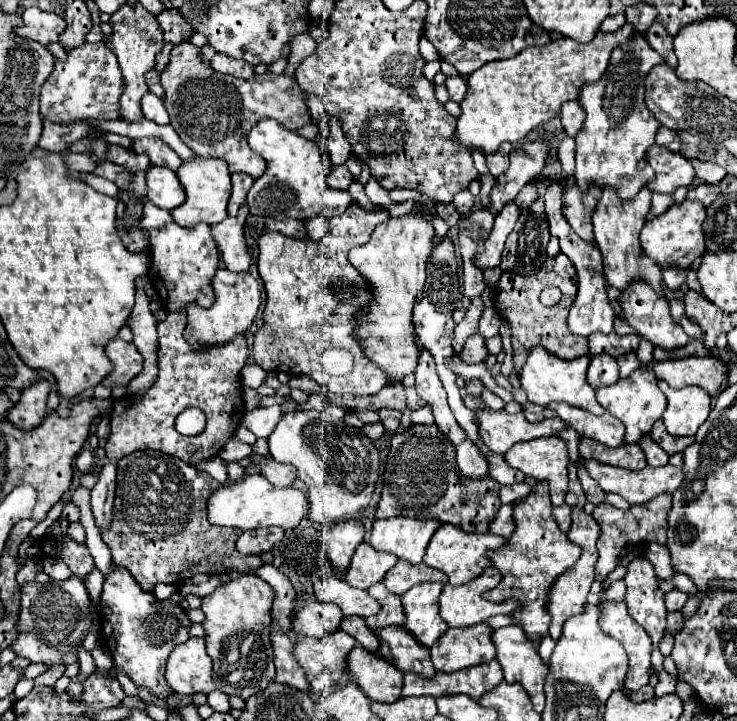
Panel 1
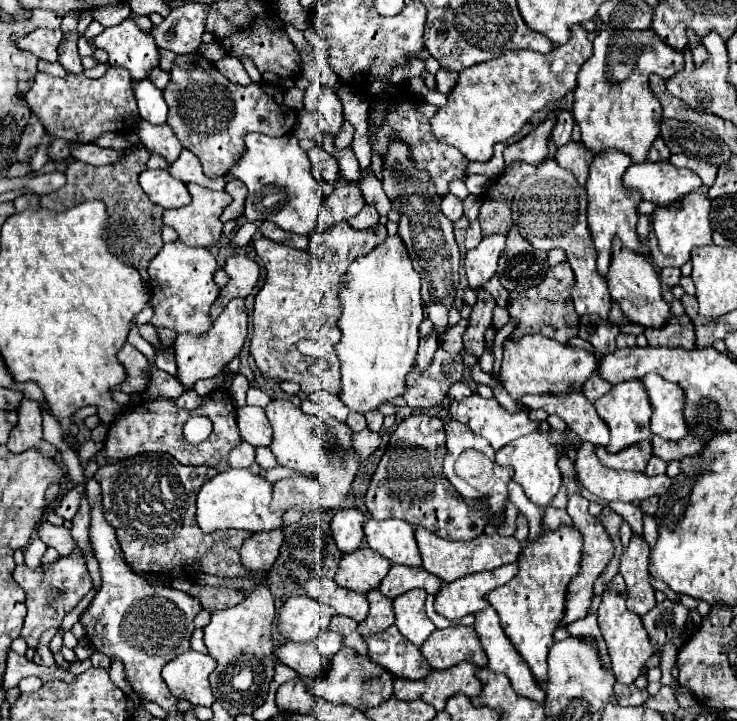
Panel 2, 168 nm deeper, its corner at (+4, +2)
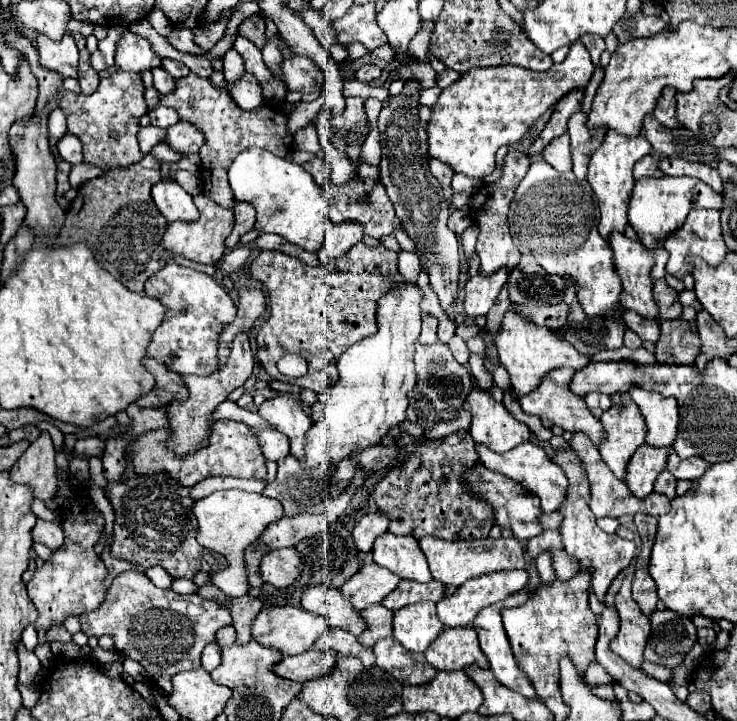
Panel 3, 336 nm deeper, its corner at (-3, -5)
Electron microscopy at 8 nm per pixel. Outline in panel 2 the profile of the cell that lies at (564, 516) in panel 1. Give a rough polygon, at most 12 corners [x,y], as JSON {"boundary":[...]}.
{"boundary":[[546,507],[544,527],[556,529],[572,525],[566,509]]}

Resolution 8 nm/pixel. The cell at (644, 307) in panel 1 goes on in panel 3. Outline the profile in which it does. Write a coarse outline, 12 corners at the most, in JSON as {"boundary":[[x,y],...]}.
{"boundary":[[611,232],[621,306],[657,320],[653,252]]}

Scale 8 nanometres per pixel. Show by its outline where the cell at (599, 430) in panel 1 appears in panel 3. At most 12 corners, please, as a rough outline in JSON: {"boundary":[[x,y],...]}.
{"boundary":[[571,368],[547,372],[519,396],[523,412],[599,446],[603,426],[569,390]]}

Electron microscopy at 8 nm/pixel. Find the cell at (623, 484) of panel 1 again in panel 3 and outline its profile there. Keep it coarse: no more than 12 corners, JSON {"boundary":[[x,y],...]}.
{"boundary":[[583,432],[571,448],[583,460],[595,518],[623,514],[663,516],[671,500],[651,492],[631,496]]}

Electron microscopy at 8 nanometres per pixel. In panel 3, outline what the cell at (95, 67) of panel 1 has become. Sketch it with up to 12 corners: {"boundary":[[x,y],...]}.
{"boundary":[[113,72],[59,108],[83,162],[137,164],[145,114],[141,74]]}

